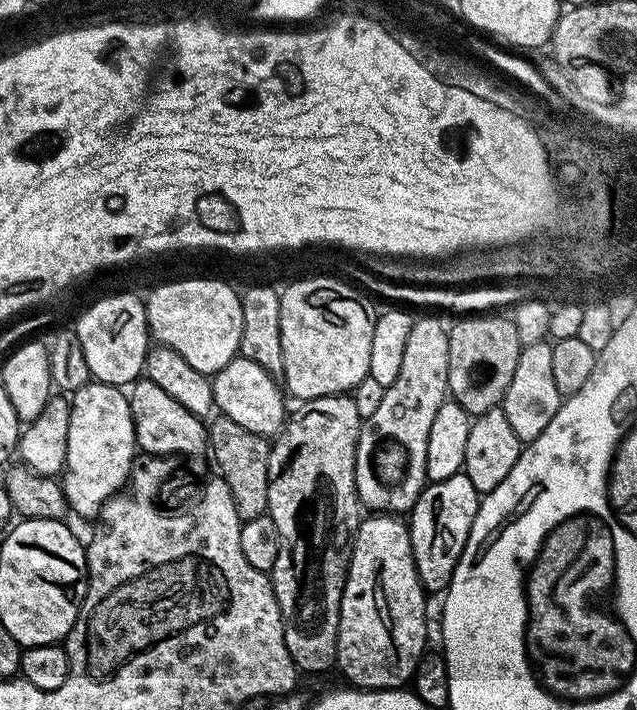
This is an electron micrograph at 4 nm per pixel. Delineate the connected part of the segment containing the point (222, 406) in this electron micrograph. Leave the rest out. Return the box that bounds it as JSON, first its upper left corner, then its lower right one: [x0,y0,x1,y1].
[211,354,286,438]

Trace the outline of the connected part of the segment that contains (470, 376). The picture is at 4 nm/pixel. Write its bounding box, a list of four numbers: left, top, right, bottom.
[448,314,522,418]

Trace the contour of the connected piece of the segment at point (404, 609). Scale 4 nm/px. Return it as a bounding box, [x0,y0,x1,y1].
[335,514,428,688]

